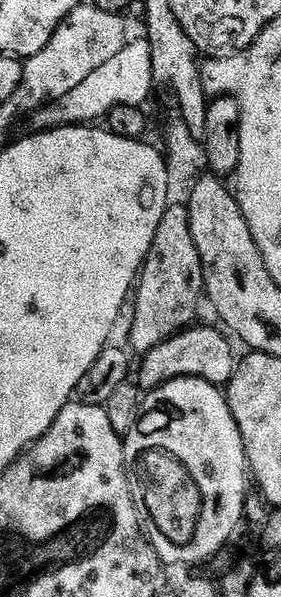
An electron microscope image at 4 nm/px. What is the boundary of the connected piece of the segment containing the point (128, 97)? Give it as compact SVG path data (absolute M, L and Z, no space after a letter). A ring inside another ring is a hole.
M145 40L139 42L130 41L119 52L119 56L115 56L112 60L107 60L107 64L103 64L103 68L95 68L95 72L91 72L91 76L87 80L83 80L83 84L71 88L71 92L67 92L67 96L59 96L59 100L49 102L36 111L38 127L41 130L58 130L61 126L84 126L86 124L96 123L96 118L104 119L108 115L110 109L114 106L141 106L149 98L149 93L154 93L155 87L152 78L151 66L151 48ZM94 90L95 93L105 93L105 102L93 102L93 98L89 93Z

